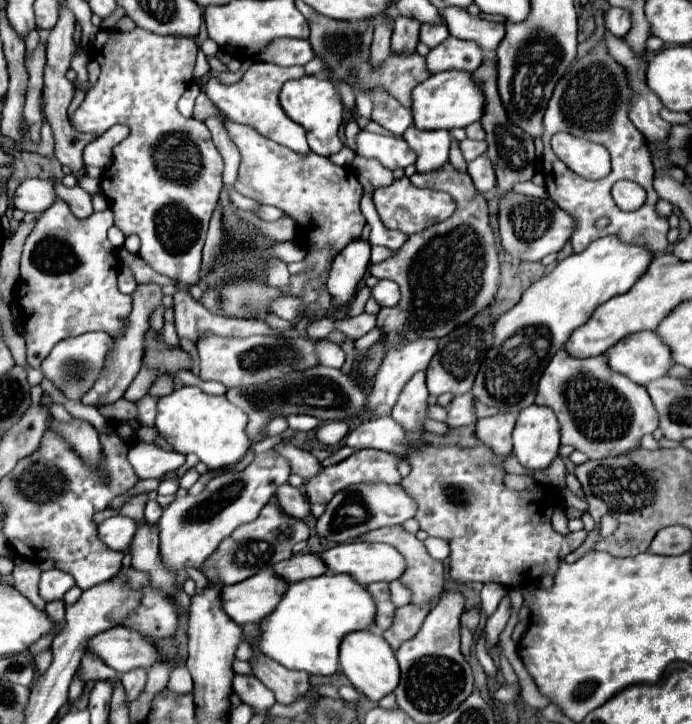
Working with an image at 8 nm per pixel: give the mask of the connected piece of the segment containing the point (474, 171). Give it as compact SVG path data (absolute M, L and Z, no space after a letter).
M487 155L477 157L467 167L469 167L469 175L471 175L479 193L485 193L495 187L495 171L493 171L493 163L489 163Z

